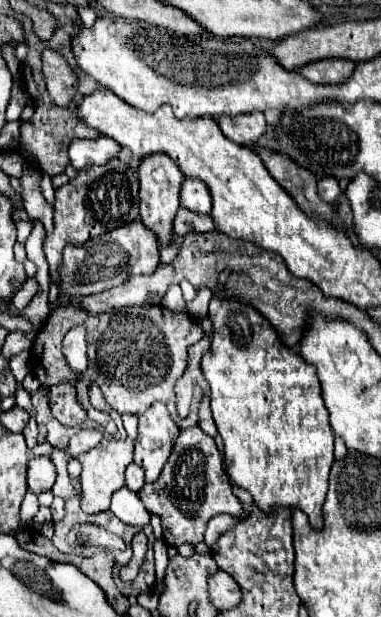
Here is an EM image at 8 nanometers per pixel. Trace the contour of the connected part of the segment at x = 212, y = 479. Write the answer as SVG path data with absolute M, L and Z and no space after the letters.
M199 426L181 430L159 480L155 480L153 484L145 484L139 496L145 508L161 518L163 538L173 548L185 542L199 544L203 540L209 518L213 518L215 514L227 512L237 518L243 516L243 504L231 492L229 478L225 470L221 470L221 454L215 446L215 440L207 436Z

